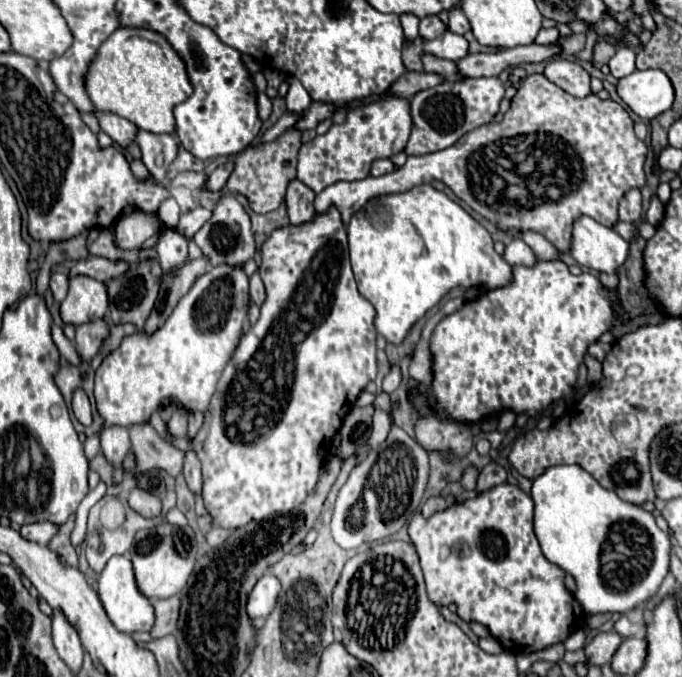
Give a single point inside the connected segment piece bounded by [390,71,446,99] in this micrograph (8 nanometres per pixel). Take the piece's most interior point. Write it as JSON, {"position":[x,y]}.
{"position":[408,85]}

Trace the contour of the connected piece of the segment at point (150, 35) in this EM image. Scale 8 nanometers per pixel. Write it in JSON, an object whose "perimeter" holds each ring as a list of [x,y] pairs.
{"perimeter":[[[116,29],[98,49],[84,75],[96,111],[120,115],[150,133],[174,133],[172,109],[192,95],[186,67],[168,41],[150,29]]]}

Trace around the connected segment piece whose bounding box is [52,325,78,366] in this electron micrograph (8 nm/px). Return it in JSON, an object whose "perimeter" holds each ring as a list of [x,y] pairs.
{"perimeter":[[[52,326],[52,339],[63,359],[78,366],[78,354],[71,341],[64,335],[62,327]]]}

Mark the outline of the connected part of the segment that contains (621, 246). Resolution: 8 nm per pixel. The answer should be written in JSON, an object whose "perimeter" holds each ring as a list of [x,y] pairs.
{"perimeter":[[[580,217],[572,231],[572,257],[580,267],[600,273],[618,273],[626,263],[630,243],[624,241],[614,229],[600,225],[590,217]]]}

